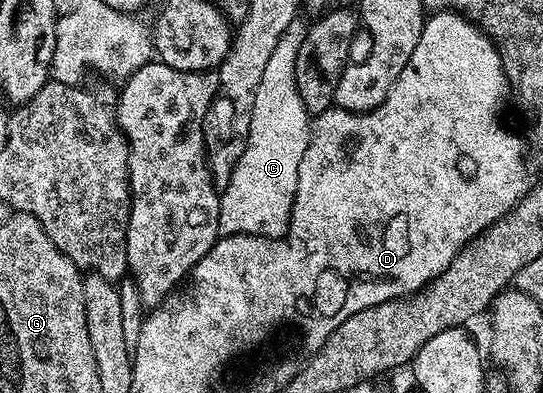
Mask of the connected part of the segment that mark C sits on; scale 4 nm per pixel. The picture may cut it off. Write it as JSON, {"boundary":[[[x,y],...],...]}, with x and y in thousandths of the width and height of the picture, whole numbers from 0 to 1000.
{"boundary":[[[545,46],[523,74],[523,94],[516,94],[486,176],[486,196],[479,196],[453,374],[401,511],[401,585],[411,601],[483,598],[494,608],[494,593],[486,590],[497,583],[532,590],[538,575],[534,547],[541,539],[549,433],[575,341],[575,295],[545,216],[545,145],[565,74],[565,61],[556,56],[554,46]]]}

